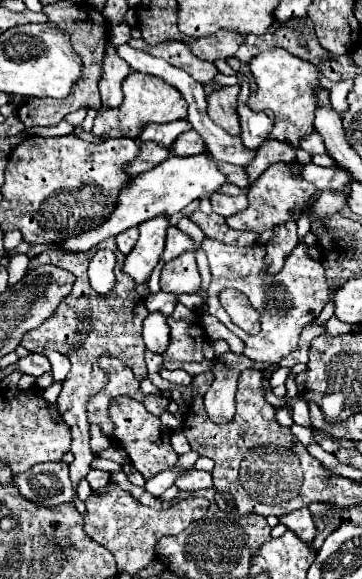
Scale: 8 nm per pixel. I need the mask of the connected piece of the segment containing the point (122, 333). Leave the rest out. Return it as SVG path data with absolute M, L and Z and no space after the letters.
M93 247L87 253L57 253L55 249L47 249L41 255L33 257L29 261L29 267L27 267L27 271L31 271L39 265L51 263L55 267L67 269L67 271L77 275L75 289L59 303L59 309L47 321L43 321L37 329L25 333L23 339L21 339L21 345L27 351L33 351L35 347L47 347L47 349L53 349L53 351L67 355L69 361L71 361L71 371L69 371L69 375L65 379L65 387L61 389L61 395L57 399L57 409L59 409L63 421L67 423L67 427L71 429L71 439L73 439L71 453L75 455L75 461L69 465L69 470L75 491L79 479L83 479L91 471L89 465L93 461L93 453L91 453L91 447L89 447L85 405L87 405L91 395L99 393L105 387L105 381L107 381L107 375L99 369L99 357L103 357L105 353L111 353L113 357L123 359L131 367L135 377L139 377L139 381L147 377L141 325L143 325L145 317L149 315L149 311L145 309L143 297L135 291L133 279L121 271L121 265L123 265L123 259L125 259L123 253L115 255L115 259L117 259L117 263L115 263L117 281L115 281L113 291L109 291L107 295L99 295L91 289L89 279L87 279L87 265L89 265L89 261L91 261L91 257L97 249L99 247Z

